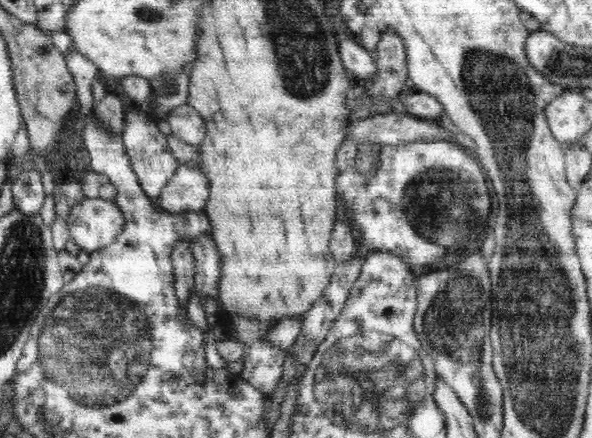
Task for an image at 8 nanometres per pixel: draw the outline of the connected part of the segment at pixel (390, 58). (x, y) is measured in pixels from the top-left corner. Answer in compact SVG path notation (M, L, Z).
M381 28L381 36L376 46L377 58L377 77L375 83L368 85L364 93L373 95L373 97L381 97L379 101L388 101L388 99L398 99L406 87L406 79L408 79L408 68L406 68L406 44L404 40L392 29Z

